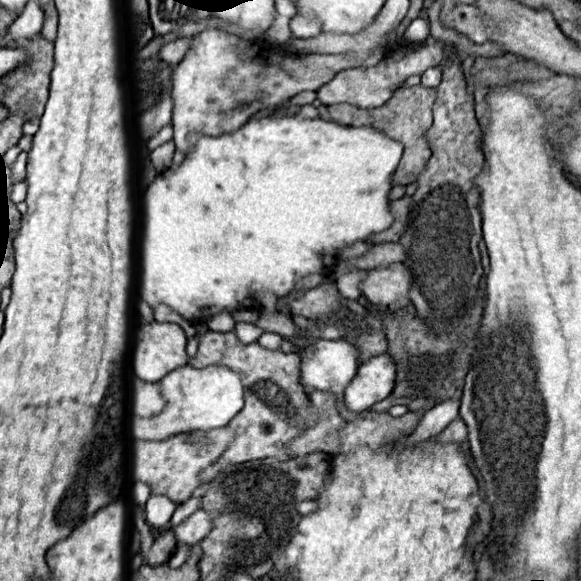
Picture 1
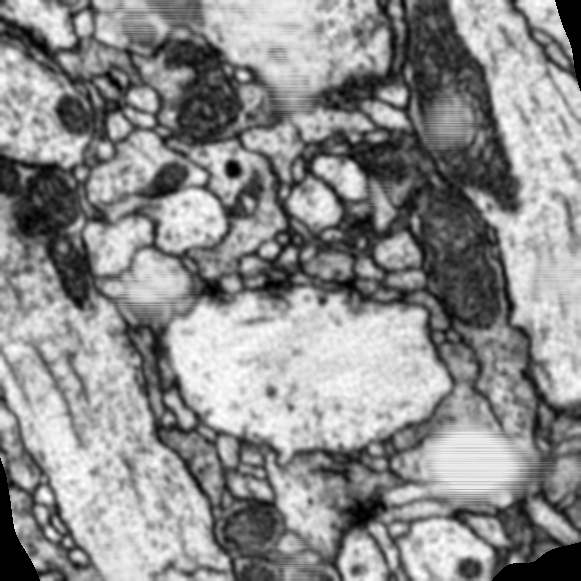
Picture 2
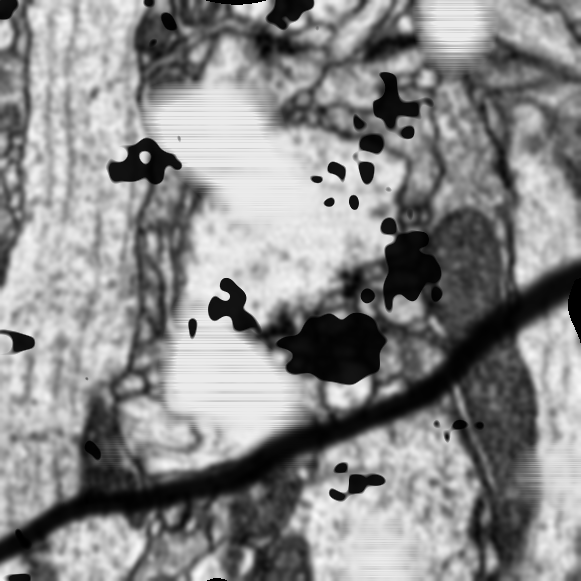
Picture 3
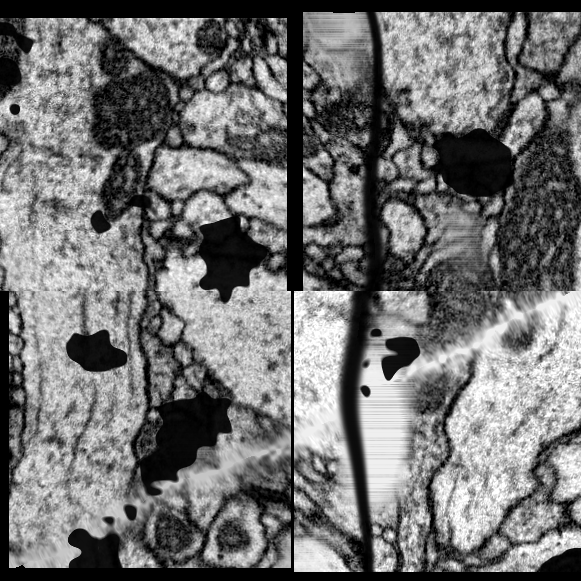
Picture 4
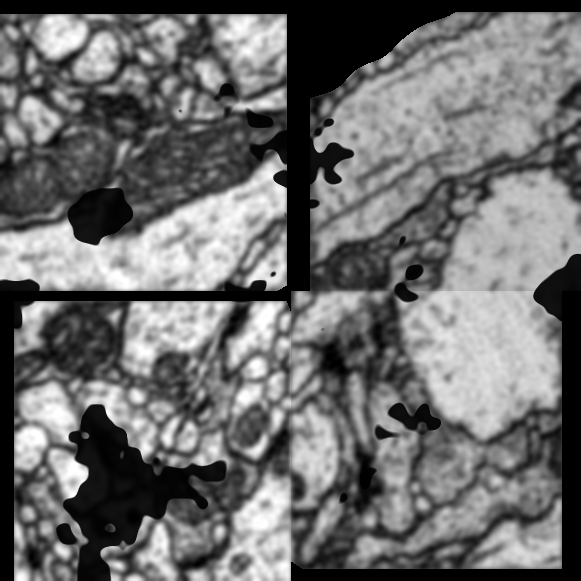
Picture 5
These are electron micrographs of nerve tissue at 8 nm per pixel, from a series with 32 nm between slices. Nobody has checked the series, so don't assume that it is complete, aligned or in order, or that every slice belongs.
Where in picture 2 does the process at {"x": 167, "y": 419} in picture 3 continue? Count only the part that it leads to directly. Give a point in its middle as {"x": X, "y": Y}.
{"x": 110, "y": 248}

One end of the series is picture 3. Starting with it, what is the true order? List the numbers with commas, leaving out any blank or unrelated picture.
3, 1, 2, 5, 4

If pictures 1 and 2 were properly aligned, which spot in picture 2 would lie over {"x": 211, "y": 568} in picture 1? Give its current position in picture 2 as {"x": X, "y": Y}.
{"x": 139, "y": 54}

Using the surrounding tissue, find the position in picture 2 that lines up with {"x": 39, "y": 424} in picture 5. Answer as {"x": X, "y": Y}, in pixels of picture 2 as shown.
{"x": 133, "y": 254}

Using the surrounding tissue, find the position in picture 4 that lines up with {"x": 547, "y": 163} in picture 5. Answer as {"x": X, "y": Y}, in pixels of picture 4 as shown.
{"x": 165, "y": 263}

